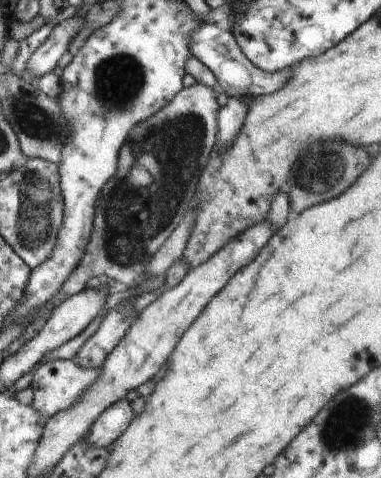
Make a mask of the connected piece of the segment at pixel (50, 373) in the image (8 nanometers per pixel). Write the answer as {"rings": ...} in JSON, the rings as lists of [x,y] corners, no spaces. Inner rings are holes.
{"rings":[[[55,358],[48,362],[39,363],[35,367],[30,385],[33,391],[33,409],[42,414],[44,418],[53,417],[59,411],[69,409],[99,379],[99,373],[101,373],[101,368],[83,369],[72,359]]]}

